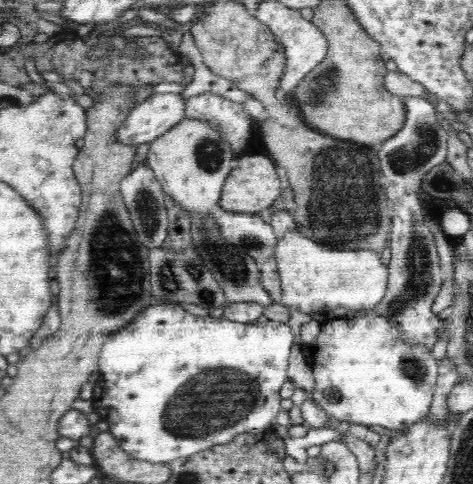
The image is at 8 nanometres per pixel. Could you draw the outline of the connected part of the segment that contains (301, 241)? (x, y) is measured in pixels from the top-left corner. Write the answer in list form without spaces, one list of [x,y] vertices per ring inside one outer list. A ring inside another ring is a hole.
[[[297,230],[288,231],[282,238],[279,238],[275,248],[275,259],[281,282],[281,303],[290,306],[292,312],[312,312],[322,308],[368,308],[371,311],[380,304],[387,291],[388,265],[382,262],[381,251],[371,250],[336,250],[328,248],[314,239],[304,237]]]

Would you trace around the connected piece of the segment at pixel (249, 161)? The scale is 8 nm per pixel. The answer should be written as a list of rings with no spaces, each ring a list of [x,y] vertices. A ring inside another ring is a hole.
[[[246,153],[238,157],[238,168],[232,170],[232,174],[228,176],[223,186],[224,192],[221,194],[219,205],[223,211],[262,213],[262,208],[271,208],[273,202],[280,196],[282,184],[276,174],[275,162],[271,158],[266,158],[262,154],[256,154],[256,156],[244,156],[244,154]]]

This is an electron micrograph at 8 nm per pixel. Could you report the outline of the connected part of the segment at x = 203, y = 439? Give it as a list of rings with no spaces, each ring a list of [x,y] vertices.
[[[172,302],[150,306],[128,328],[112,334],[112,338],[104,342],[97,368],[100,378],[95,382],[93,388],[93,410],[98,414],[100,420],[108,422],[110,435],[116,439],[120,449],[127,452],[132,458],[146,462],[169,464],[176,458],[192,456],[196,452],[212,449],[212,446],[224,445],[232,438],[240,437],[242,434],[263,434],[276,424],[276,416],[281,409],[280,402],[283,398],[280,389],[288,381],[287,372],[292,346],[294,346],[294,336],[288,323],[267,321],[262,324],[242,324],[231,322],[223,316],[219,318],[198,317],[188,314],[178,303],[172,304]]]

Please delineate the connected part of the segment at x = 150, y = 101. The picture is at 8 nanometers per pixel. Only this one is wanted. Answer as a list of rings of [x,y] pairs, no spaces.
[[[151,94],[136,105],[116,130],[116,140],[128,145],[151,143],[183,120],[187,100],[179,94]]]

